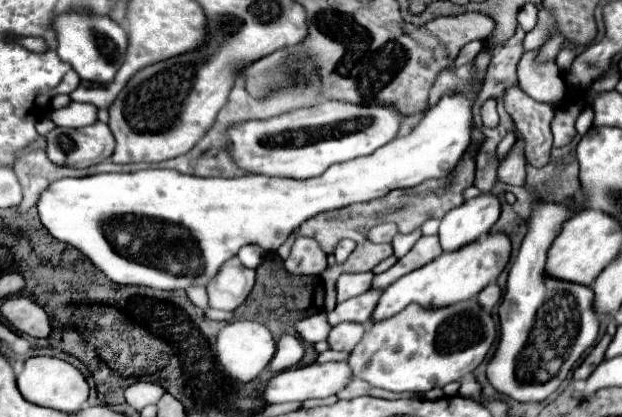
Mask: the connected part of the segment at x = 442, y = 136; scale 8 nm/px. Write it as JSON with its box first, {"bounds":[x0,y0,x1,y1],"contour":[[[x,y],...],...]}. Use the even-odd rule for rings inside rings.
{"bounds":[36,51,494,291],"contour":[[[480,51],[476,57],[476,67],[478,67],[478,83],[474,85],[472,91],[466,93],[456,93],[456,95],[444,95],[434,107],[428,109],[424,119],[412,129],[410,135],[406,137],[396,137],[384,147],[380,147],[376,153],[358,157],[352,161],[344,161],[338,165],[332,165],[324,171],[320,177],[312,179],[276,179],[276,177],[264,177],[264,175],[242,175],[242,177],[232,177],[232,179],[218,179],[218,177],[194,177],[194,175],[184,175],[174,169],[144,169],[144,171],[134,171],[134,173],[100,173],[100,175],[90,175],[90,177],[80,177],[80,179],[60,179],[44,191],[44,195],[38,199],[36,207],[40,213],[40,219],[44,227],[50,231],[52,237],[58,241],[64,241],[72,247],[76,247],[82,255],[86,255],[96,269],[100,269],[110,281],[120,283],[120,285],[144,285],[152,289],[164,289],[164,291],[174,291],[174,289],[186,289],[188,285],[202,285],[216,275],[216,271],[232,259],[242,245],[248,243],[258,243],[266,251],[276,251],[286,237],[300,227],[306,219],[322,213],[322,211],[334,211],[340,207],[346,207],[350,203],[358,201],[368,201],[386,195],[392,189],[406,189],[414,187],[426,179],[432,177],[444,177],[448,175],[464,149],[468,147],[470,141],[470,127],[472,127],[472,105],[476,99],[476,93],[484,81],[486,67],[490,63],[494,51]],[[124,215],[134,215],[134,217],[148,217],[156,219],[160,223],[172,223],[184,227],[190,237],[196,241],[198,247],[198,259],[200,259],[200,269],[196,275],[172,275],[168,271],[156,269],[152,265],[144,265],[138,261],[132,261],[124,255],[120,255],[114,245],[108,241],[108,231],[112,231],[112,225],[118,217]]]}

